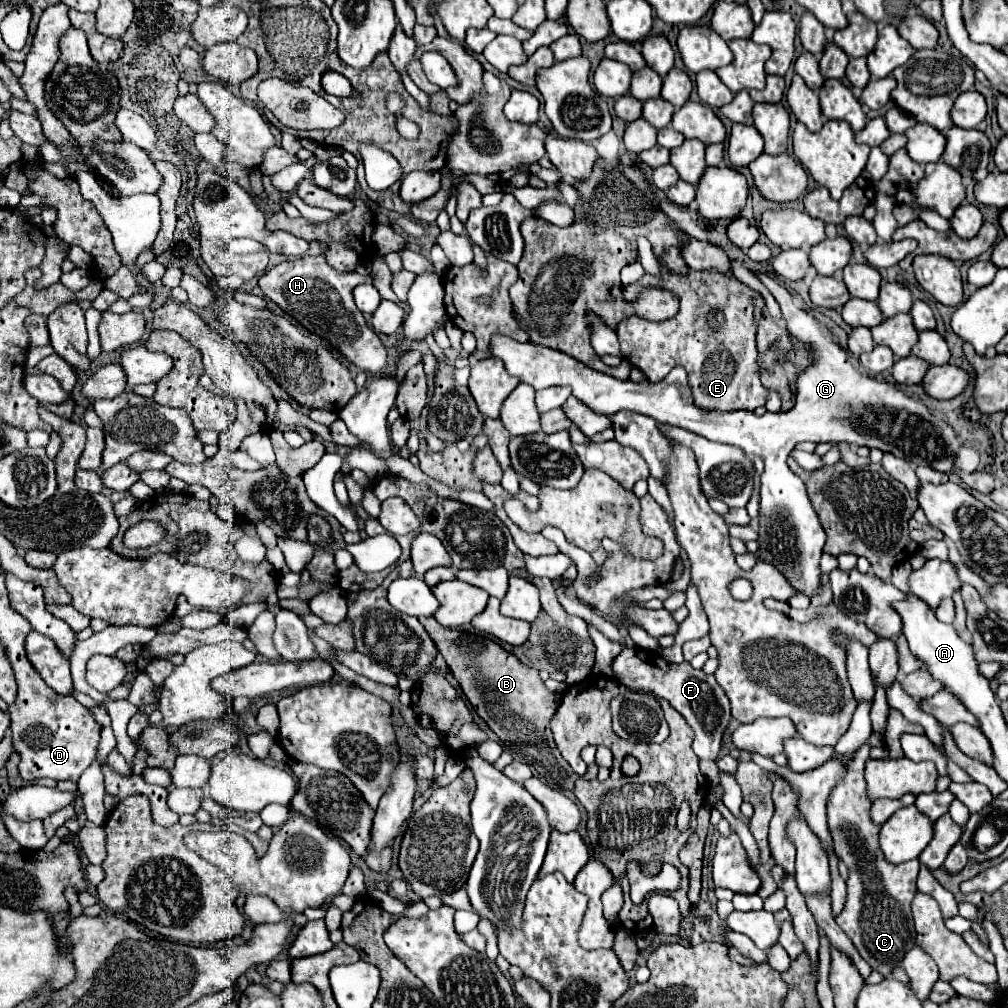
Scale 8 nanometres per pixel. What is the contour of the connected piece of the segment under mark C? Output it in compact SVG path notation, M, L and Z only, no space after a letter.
M864 743L854 757L846 763L846 775L834 785L828 795L826 815L828 827L834 839L834 851L840 861L846 863L850 877L848 897L844 911L836 917L840 929L850 937L862 959L870 963L872 969L882 975L890 975L890 969L898 965L908 949L914 947L914 921L910 917L910 903L916 891L918 877L918 859L906 861L902 865L890 865L878 845L880 827L870 821L870 799L866 797L866 781L864 781L864 763L868 759L870 745Z

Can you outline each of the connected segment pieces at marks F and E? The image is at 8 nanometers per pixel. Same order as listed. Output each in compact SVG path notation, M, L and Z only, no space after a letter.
M624 647L622 653L614 659L614 673L622 685L630 689L642 689L646 693L654 693L660 699L666 699L684 717L694 731L692 749L700 759L718 757L720 741L730 721L730 701L722 687L716 683L714 675L706 675L702 669L694 669L686 661L680 665L668 663L658 653L640 647Z
M660 261L660 273L662 277L652 277L644 275L636 284L631 284L623 288L622 297L624 301L634 301L636 295L642 291L646 285L656 285L670 289L680 295L680 311L666 321L648 321L638 315L628 315L622 319L616 327L616 335L620 341L620 355L630 361L634 367L638 367L648 381L656 383L662 381L672 367L682 365L688 373L688 383L692 393L696 393L696 407L706 409L706 411L754 411L756 407L766 403L768 389L760 383L760 373L758 373L758 349L756 349L756 327L758 321L764 317L764 297L750 289L748 285L740 283L734 275L730 273L720 273L718 269L706 269L706 271L694 271L688 269L686 275L674 275L670 273L662 261Z

